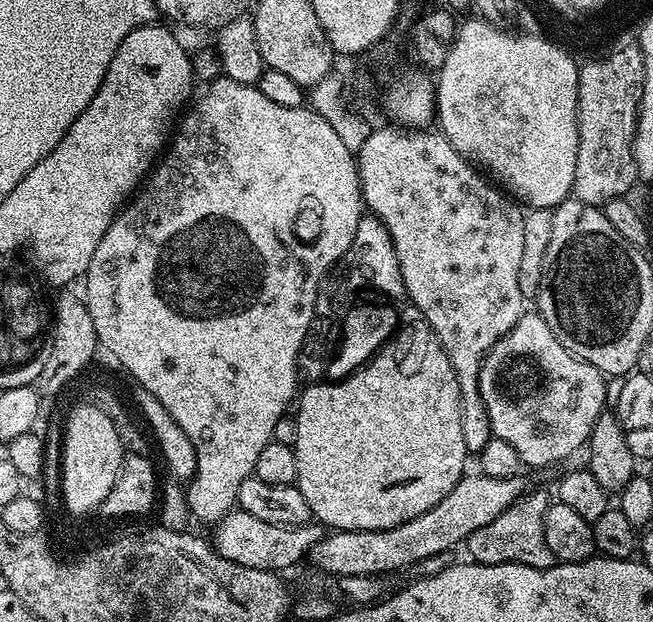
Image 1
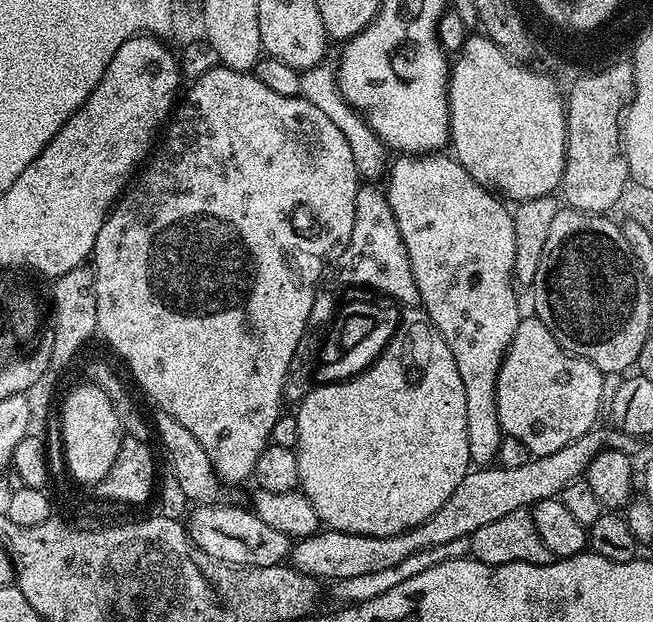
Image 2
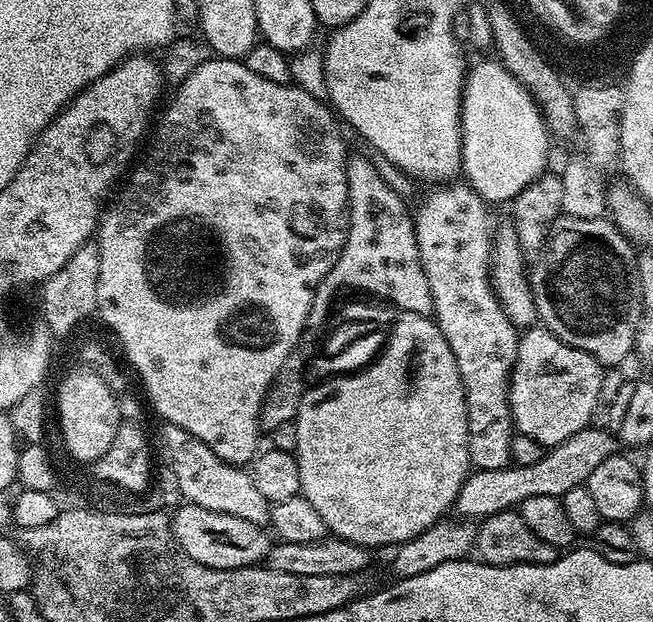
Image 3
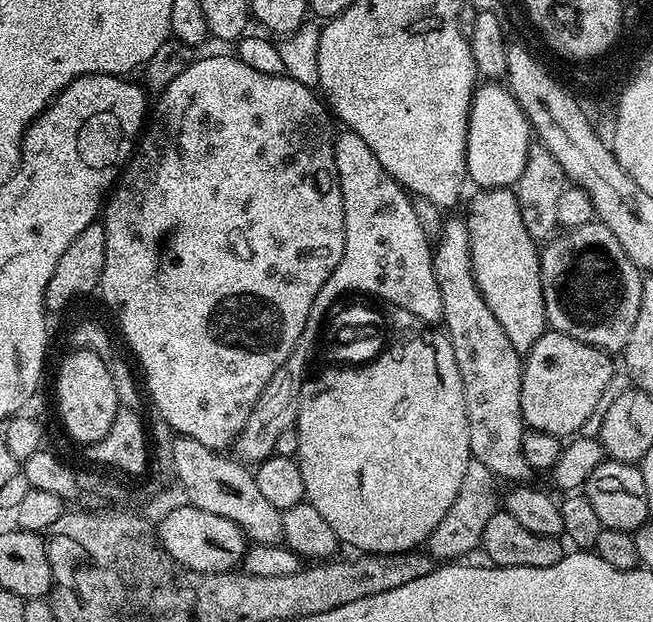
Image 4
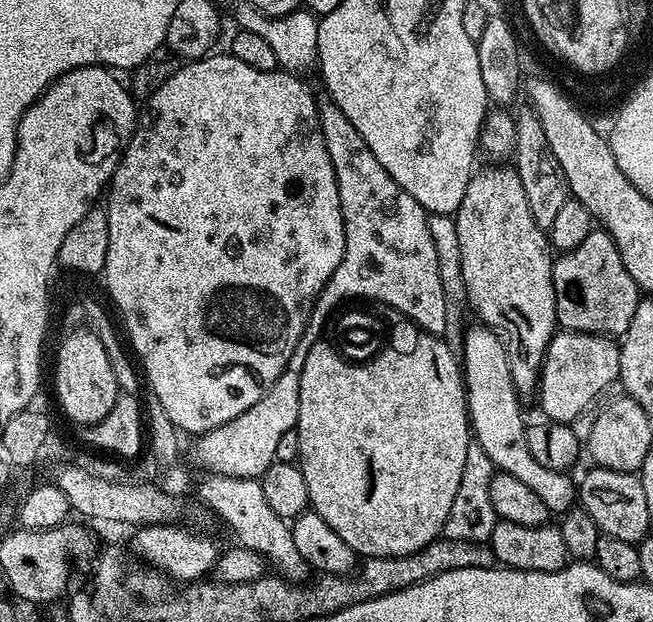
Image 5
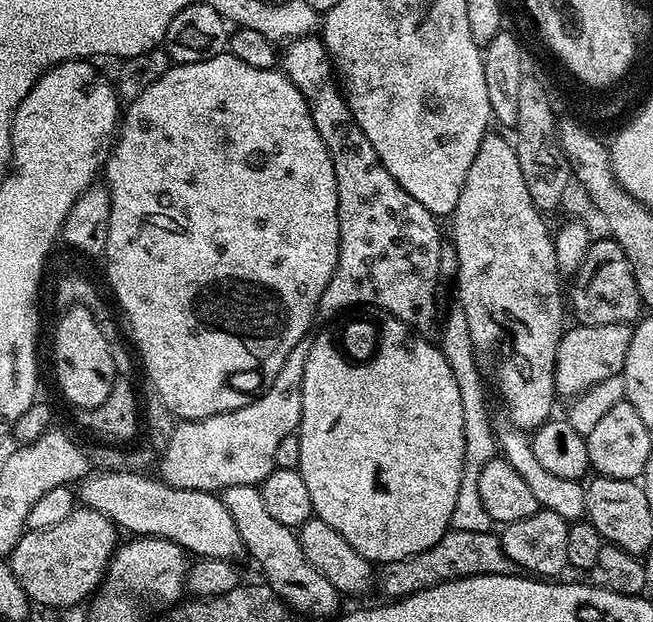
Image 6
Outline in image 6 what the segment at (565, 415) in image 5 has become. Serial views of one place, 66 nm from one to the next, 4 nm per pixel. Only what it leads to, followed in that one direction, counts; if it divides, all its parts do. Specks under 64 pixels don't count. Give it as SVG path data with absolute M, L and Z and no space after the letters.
M581 324L569 327L558 342L556 355L556 390L561 397L575 397L612 376L620 376L624 371L626 350L630 350L632 324Z

